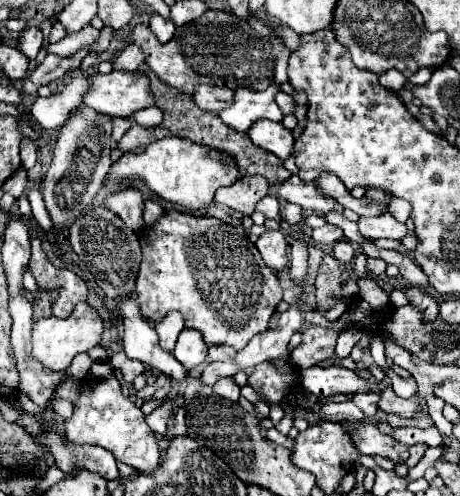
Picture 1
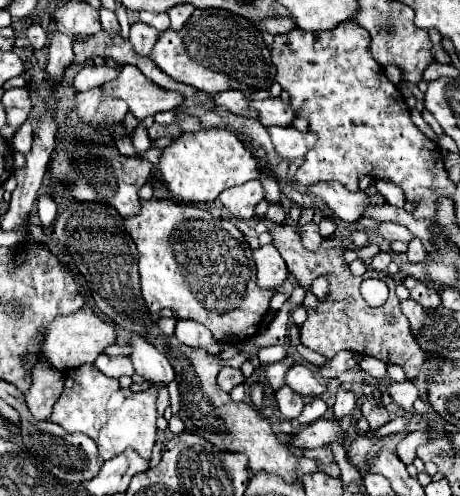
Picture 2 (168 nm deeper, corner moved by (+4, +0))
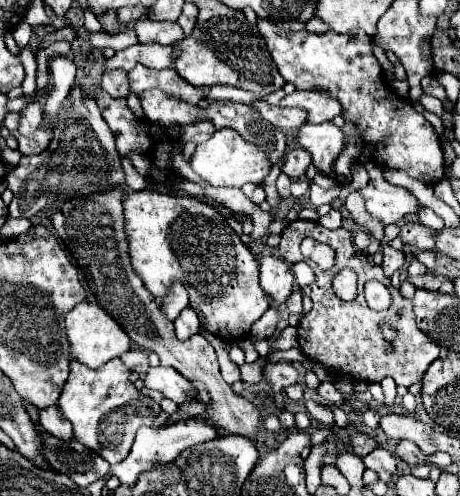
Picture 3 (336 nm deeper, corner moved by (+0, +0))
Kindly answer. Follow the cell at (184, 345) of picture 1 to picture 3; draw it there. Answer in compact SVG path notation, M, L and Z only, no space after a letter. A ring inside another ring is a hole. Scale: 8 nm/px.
M185 308L177 320L173 322L175 324L175 332L177 332L177 338L179 340L189 340L193 334L199 332L201 328L201 322L197 318L197 314L193 312L193 308Z

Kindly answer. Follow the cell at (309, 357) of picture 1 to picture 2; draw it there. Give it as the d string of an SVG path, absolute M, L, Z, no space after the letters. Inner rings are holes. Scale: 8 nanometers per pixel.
M281 224L281 226L273 226L271 228L271 236L273 236L273 246L279 250L279 254L283 256L289 272L295 276L297 284L305 288L305 292L311 292L311 282L319 276L325 276L327 282L329 282L329 292L323 300L319 300L317 308L307 308L307 320L301 324L301 344L323 354L325 358L333 358L339 350L351 350L351 352L357 352L357 354L363 354L363 356L373 356L377 360L383 360L385 364L397 364L405 370L405 376L411 380L411 378L417 378L423 370L423 364L429 360L429 354L421 350L421 346L417 344L417 340L413 338L411 334L411 328L409 328L409 320L399 312L399 298L395 296L395 280L387 274L387 272L375 272L375 270L367 270L363 276L353 276L349 272L349 266L347 262L343 260L343 244L341 244L341 238L335 238L335 236L329 236L329 238L323 238L321 246L317 252L309 252L303 248L301 244L301 238L299 238L299 232L295 226L289 226L289 224ZM365 278L379 278L383 280L387 286L389 286L389 296L391 300L387 300L385 306L381 308L371 308L367 306L367 302L361 298L359 294L359 284L365 280ZM389 314L395 314L395 324L387 324L387 316Z

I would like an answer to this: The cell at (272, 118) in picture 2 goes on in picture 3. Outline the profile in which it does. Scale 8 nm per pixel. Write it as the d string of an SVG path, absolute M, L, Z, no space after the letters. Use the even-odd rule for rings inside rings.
M299 92L285 96L279 106L283 108L301 108L307 112L307 124L321 124L335 118L341 112L341 104L321 92Z

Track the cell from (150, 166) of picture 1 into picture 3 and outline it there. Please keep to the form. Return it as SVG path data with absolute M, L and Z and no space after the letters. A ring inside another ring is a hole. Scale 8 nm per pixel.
M221 128L217 130L205 144L199 144L195 154L189 160L195 174L199 174L211 186L233 186L241 188L247 182L261 184L263 178L269 174L271 162L269 158L253 144L247 144L235 130Z

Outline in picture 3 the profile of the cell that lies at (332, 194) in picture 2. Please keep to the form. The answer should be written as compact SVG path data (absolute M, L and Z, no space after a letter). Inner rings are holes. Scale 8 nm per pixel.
M371 162L369 168L369 184L361 188L361 196L365 200L367 212L381 220L385 226L399 222L407 214L419 212L419 202L411 192L407 192L401 186L389 184L383 178L383 172L377 164Z

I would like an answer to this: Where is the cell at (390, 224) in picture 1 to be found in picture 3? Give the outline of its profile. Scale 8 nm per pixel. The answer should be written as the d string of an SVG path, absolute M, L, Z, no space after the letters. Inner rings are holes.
M403 224L401 226L401 240L409 246L417 246L421 250L435 250L435 240L433 232L429 232L427 226L419 224Z

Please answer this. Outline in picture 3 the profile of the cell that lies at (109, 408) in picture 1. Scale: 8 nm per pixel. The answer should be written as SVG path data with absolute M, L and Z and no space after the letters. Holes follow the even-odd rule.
M113 358L95 370L85 368L75 360L69 364L69 368L71 372L59 396L59 408L73 424L75 438L103 456L109 464L117 464L129 454L141 426L161 428L167 422L167 414L161 410L161 406L133 386L119 358Z

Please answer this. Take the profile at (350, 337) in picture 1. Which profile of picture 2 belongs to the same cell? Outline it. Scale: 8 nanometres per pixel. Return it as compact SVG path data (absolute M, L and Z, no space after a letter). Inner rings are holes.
M291 366L285 374L285 384L301 396L321 396L325 392L321 378L307 366Z

